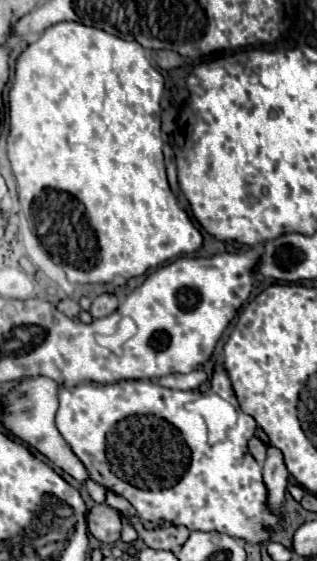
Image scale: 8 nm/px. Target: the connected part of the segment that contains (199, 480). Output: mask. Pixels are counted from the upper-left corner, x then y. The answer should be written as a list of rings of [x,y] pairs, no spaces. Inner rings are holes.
[[[122,380],[114,384],[91,382],[73,388],[60,388],[58,400],[60,408],[56,412],[56,428],[70,450],[80,458],[94,482],[123,496],[136,508],[142,520],[168,520],[172,524],[182,524],[188,530],[216,530],[252,544],[268,540],[266,526],[282,524],[278,516],[270,514],[266,508],[266,486],[262,482],[258,462],[246,454],[246,442],[256,434],[256,422],[252,416],[240,412],[238,424],[229,430],[226,440],[208,444],[204,420],[186,410],[186,402],[194,400],[194,392],[170,390],[152,380]],[[148,414],[158,416],[160,420],[152,432],[148,426]]]

